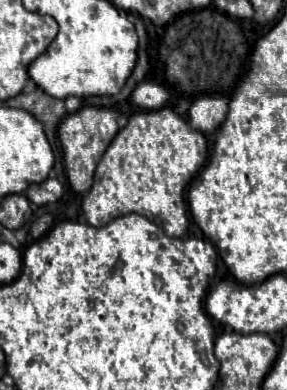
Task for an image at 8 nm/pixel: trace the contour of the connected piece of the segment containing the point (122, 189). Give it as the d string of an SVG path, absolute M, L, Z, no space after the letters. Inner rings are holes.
M171 108L137 112L129 118L129 124L119 130L115 140L105 150L101 162L95 170L95 182L91 192L83 200L83 214L91 226L107 226L111 220L123 214L141 214L161 226L165 234L171 238L181 238L187 232L187 202L185 202L185 186L193 178L193 174L205 166L207 158L207 140L201 132L191 128L179 114Z

